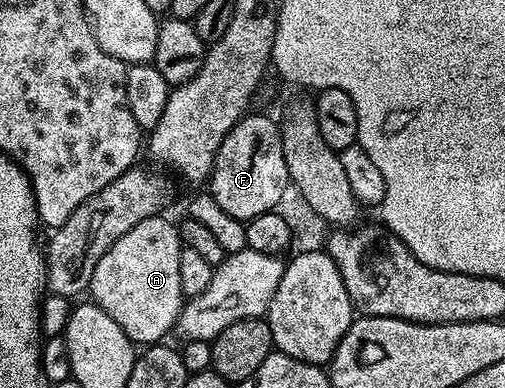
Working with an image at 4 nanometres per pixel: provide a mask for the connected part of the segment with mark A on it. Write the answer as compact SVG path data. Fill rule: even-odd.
M163 217L146 218L141 220L141 224L137 224L137 228L129 228L129 232L125 232L125 236L121 236L121 240L117 240L109 248L109 252L105 252L105 256L101 256L89 287L90 297L95 305L109 312L136 344L162 343L166 339L163 337L178 327L179 313L185 305L181 282L181 256L185 243L180 227Z

